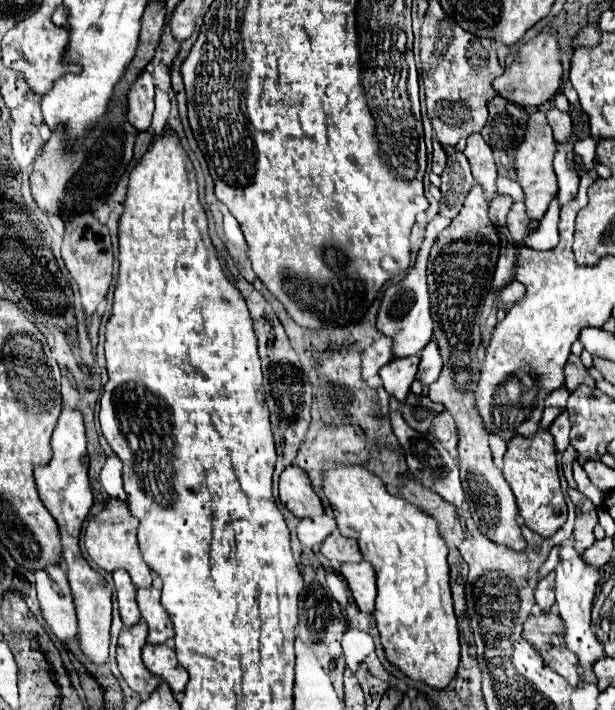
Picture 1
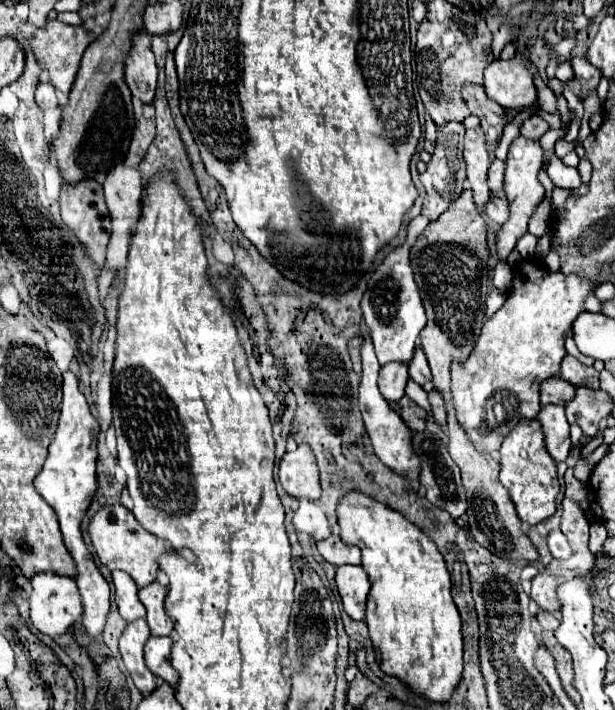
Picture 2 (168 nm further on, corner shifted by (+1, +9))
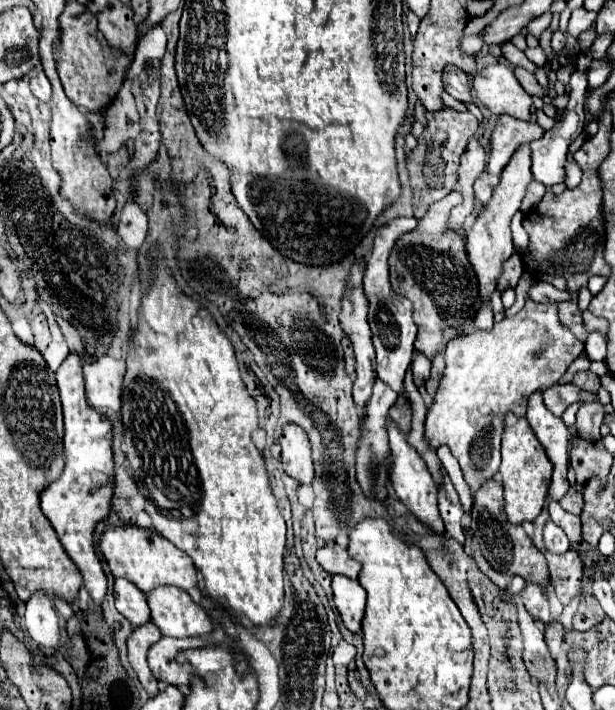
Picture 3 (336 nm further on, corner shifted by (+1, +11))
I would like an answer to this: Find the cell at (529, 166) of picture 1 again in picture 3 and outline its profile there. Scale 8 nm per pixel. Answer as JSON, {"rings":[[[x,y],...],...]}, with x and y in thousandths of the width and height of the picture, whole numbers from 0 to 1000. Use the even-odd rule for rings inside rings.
{"rings":[[[854,201],[841,210],[837,221],[831,221],[824,235],[818,238],[815,255],[805,263],[805,277],[798,280],[798,289],[792,289],[792,294],[785,294],[785,300],[772,308],[772,314],[756,323],[759,356],[766,359],[766,373],[772,373],[772,385],[779,390],[782,418],[795,418],[805,410],[808,393],[815,387],[815,376],[837,354],[834,337],[831,337],[831,308],[847,294],[847,283],[850,283],[863,255],[867,255],[867,249],[863,249],[863,210]]]}

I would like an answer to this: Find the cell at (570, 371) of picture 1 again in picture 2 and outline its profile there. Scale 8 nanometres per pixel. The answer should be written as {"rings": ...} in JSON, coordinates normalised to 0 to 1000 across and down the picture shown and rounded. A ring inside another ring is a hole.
{"rings":[[[922,500],[912,511],[912,531],[935,545],[974,548],[974,525],[964,517],[941,511],[935,503]]]}

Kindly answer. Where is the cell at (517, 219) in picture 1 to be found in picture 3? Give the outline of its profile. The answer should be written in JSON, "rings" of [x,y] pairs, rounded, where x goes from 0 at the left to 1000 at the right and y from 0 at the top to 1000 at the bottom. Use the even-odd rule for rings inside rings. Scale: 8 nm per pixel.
{"rings":[[[785,244],[785,249],[779,249],[772,255],[772,277],[779,280],[779,286],[792,289],[798,275],[802,275],[802,263],[808,263],[811,258],[811,249],[808,246],[795,246],[795,244]]]}

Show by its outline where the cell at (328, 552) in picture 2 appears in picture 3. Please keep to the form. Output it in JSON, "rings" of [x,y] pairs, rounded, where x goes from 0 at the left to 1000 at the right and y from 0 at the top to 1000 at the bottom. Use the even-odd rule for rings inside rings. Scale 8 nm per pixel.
{"rings":[[[528,768],[528,770],[515,773],[515,790],[538,810],[554,807],[554,810],[564,810],[564,813],[577,815],[587,804],[587,793],[571,787],[564,773],[558,773],[551,768]]]}

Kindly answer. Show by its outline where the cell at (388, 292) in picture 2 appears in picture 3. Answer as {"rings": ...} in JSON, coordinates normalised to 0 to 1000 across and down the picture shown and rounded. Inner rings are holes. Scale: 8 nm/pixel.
{"rings":[[[649,306],[649,308],[636,311],[636,314],[616,320],[607,354],[603,354],[600,368],[597,368],[593,390],[590,390],[593,415],[600,421],[600,458],[603,458],[603,466],[607,466],[607,486],[610,486],[610,494],[613,494],[613,528],[629,542],[636,542],[636,548],[646,551],[646,554],[652,554],[659,523],[668,514],[672,480],[675,480],[675,472],[678,472],[678,458],[672,452],[672,430],[668,430],[668,424],[662,424],[659,418],[642,415],[642,410],[636,407],[636,399],[633,399],[633,359],[636,359],[636,354],[642,348],[642,339],[655,328],[672,325],[675,317],[678,317],[675,306]]]}

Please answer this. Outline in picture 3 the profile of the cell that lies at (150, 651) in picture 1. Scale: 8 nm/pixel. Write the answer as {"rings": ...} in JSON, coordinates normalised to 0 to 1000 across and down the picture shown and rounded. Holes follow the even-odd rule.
{"rings":[[[262,897],[252,908],[246,908],[239,931],[249,951],[275,965],[304,965],[304,942],[291,942],[291,937],[285,937],[285,920],[304,911],[314,911],[311,900],[281,897]]]}

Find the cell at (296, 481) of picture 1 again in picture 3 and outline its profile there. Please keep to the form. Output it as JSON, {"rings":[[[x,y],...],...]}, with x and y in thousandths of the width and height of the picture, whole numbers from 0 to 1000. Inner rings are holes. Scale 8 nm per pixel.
{"rings":[[[467,599],[454,624],[460,630],[460,663],[489,683],[506,683],[506,672],[512,669],[512,652],[506,646],[506,627],[499,610],[493,610],[493,604],[486,604],[483,599]]]}

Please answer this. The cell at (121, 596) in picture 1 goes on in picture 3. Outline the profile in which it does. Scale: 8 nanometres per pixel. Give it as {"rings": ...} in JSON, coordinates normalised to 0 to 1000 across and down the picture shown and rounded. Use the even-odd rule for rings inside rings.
{"rings":[[[197,813],[187,815],[184,830],[187,830],[187,855],[213,880],[233,880],[242,875],[242,855],[233,832],[226,832],[213,818]]]}

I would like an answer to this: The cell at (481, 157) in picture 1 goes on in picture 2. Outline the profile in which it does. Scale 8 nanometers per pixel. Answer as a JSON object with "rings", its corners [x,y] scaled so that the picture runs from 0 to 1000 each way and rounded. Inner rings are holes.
{"rings":[[[782,179],[759,182],[756,190],[756,207],[753,221],[759,230],[759,252],[769,266],[769,283],[772,292],[782,294],[795,283],[795,263],[792,263],[792,238],[798,232],[792,207],[789,207],[789,190]]]}

